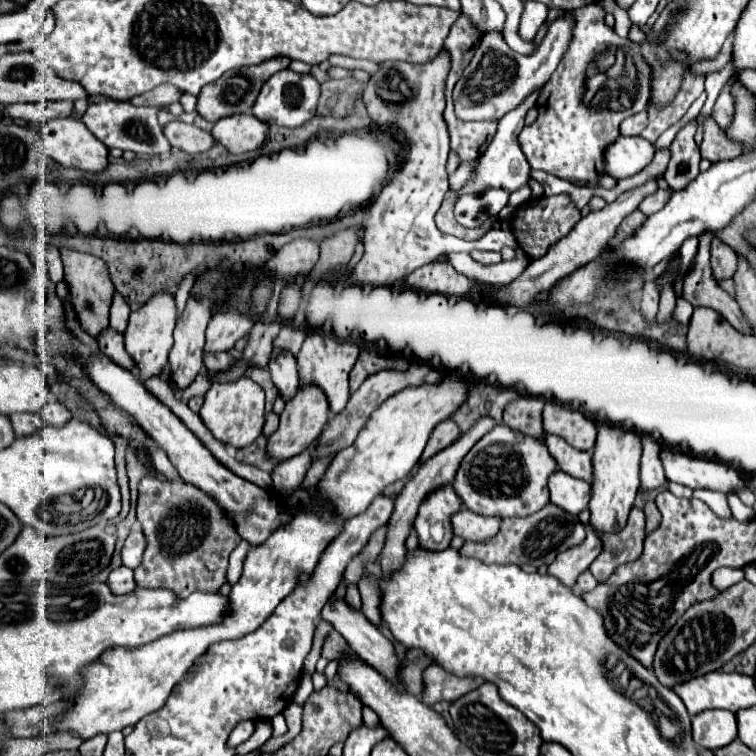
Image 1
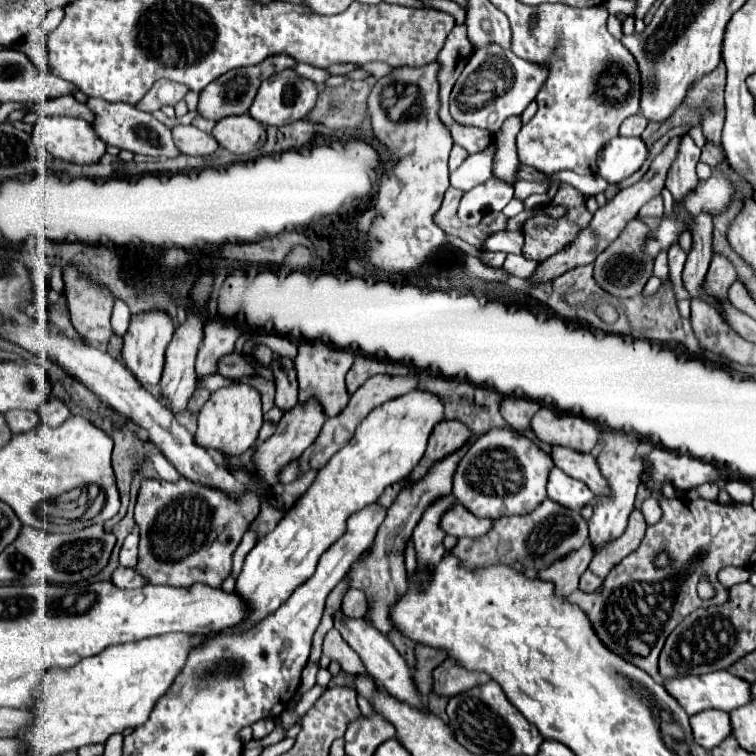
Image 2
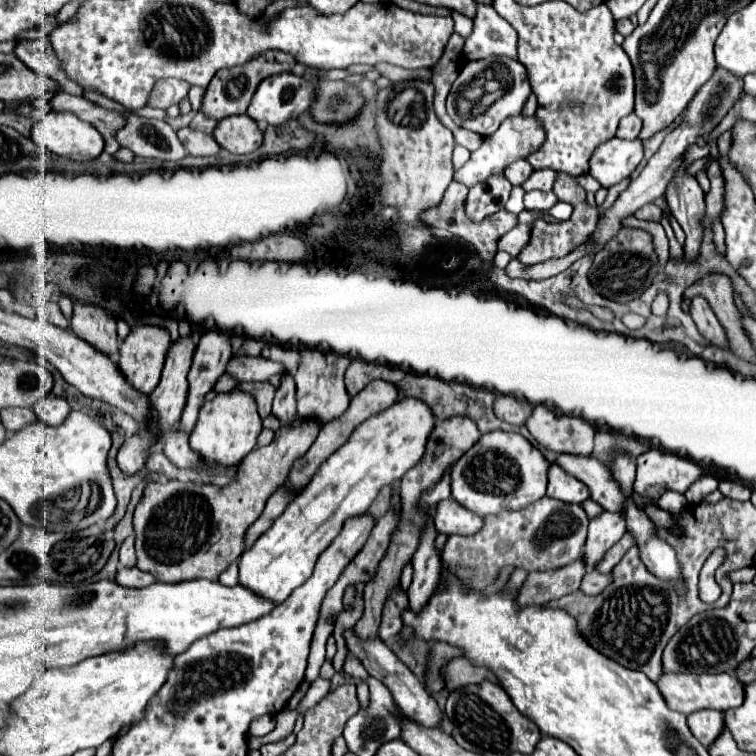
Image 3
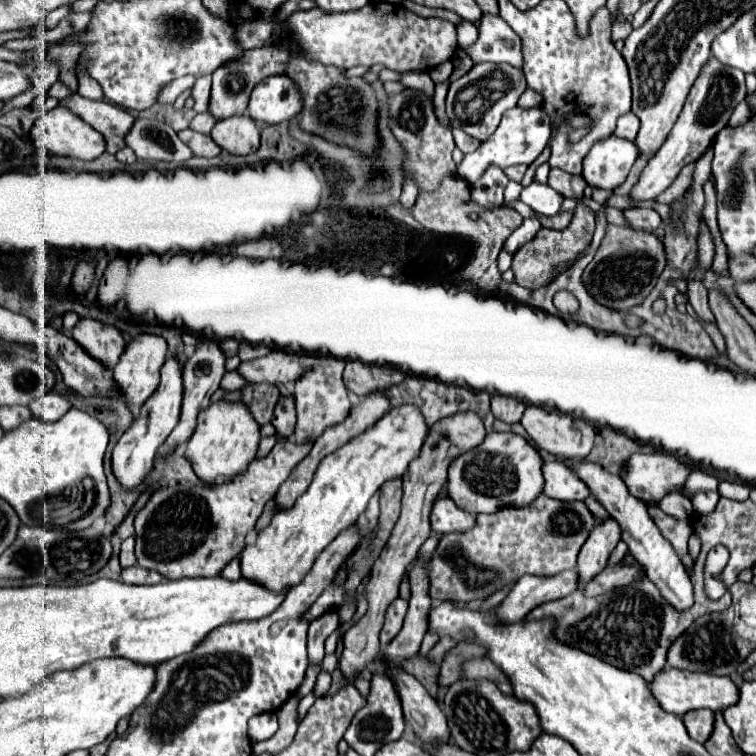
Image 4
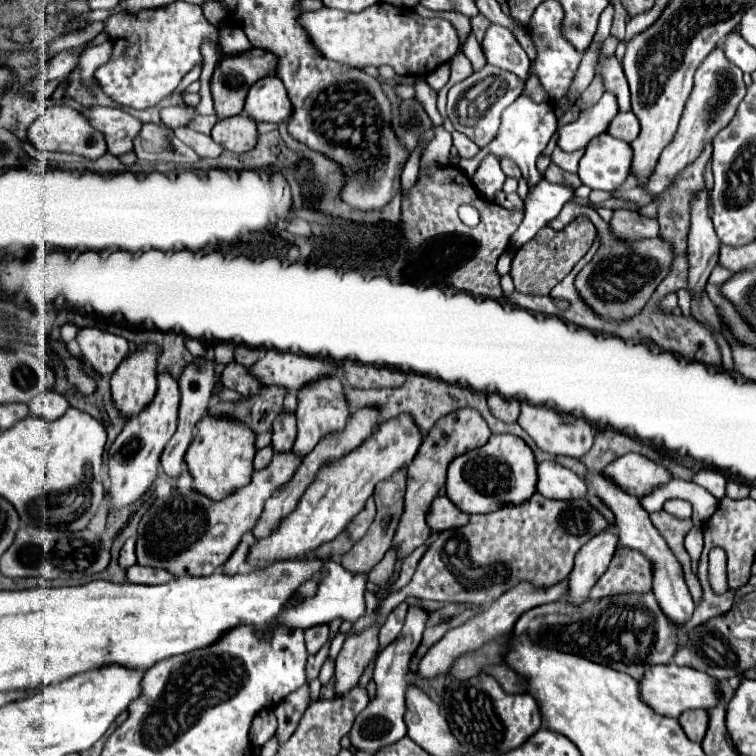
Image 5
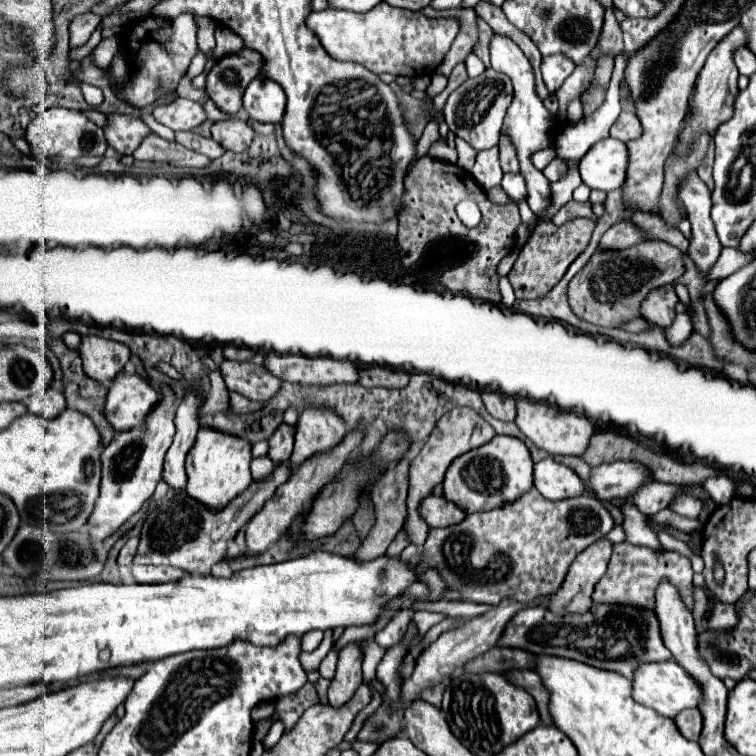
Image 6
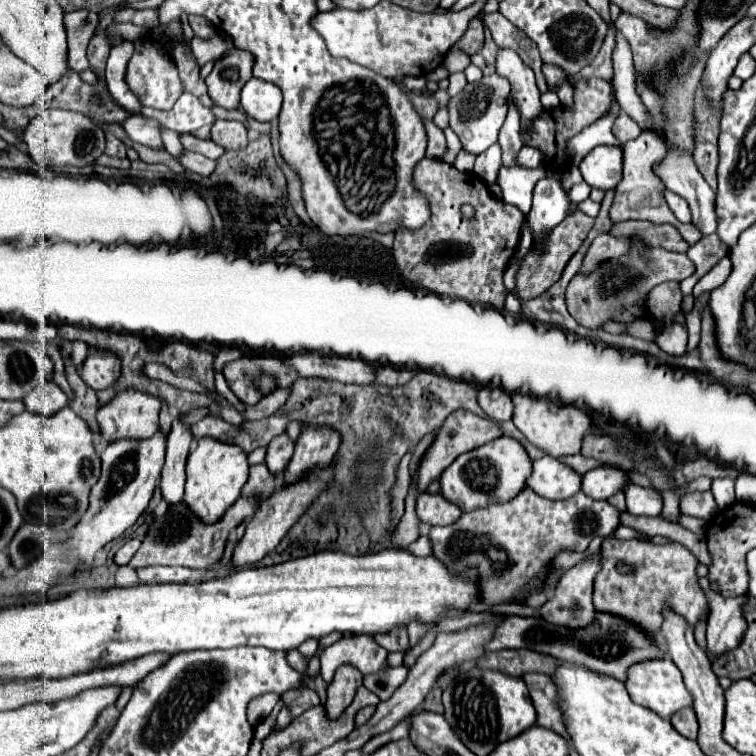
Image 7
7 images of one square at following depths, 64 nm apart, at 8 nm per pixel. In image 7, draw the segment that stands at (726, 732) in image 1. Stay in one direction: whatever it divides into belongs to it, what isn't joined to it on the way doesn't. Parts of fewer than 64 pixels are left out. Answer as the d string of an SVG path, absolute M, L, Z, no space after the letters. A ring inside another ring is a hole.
M684 708L680 712L676 712L670 722L674 724L674 728L690 740L696 740L698 736L698 720L696 720L696 712L692 712L692 708Z

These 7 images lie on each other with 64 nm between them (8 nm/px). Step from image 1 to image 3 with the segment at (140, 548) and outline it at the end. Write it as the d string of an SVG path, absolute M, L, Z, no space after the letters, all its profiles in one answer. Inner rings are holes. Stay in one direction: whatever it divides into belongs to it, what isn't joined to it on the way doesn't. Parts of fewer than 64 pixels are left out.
M134 536L126 538L126 542L120 548L120 564L122 566L136 566L136 550L134 550Z

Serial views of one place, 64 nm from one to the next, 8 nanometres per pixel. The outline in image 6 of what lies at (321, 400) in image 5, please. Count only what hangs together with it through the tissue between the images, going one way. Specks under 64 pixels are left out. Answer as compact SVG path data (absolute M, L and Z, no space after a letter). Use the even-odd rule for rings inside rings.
M304 408L296 426L296 444L290 456L292 468L300 466L312 454L336 446L346 432L344 420L340 420L340 414L332 412L332 408Z

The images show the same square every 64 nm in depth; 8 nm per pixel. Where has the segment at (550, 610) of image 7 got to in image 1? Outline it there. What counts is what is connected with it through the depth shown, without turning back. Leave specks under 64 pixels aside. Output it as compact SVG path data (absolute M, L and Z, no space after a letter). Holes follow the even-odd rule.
M600 424L598 438L592 450L592 500L590 500L590 524L596 532L618 532L626 520L628 512L634 504L636 492L640 488L638 468L640 468L640 436L636 432L626 430L624 426Z

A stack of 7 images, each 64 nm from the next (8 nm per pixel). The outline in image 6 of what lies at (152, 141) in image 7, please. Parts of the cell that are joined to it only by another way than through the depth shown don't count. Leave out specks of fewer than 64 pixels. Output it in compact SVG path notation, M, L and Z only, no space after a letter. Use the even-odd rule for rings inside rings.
M106 114L104 134L108 146L112 146L118 154L132 154L144 136L150 134L150 128L134 116L126 114Z

